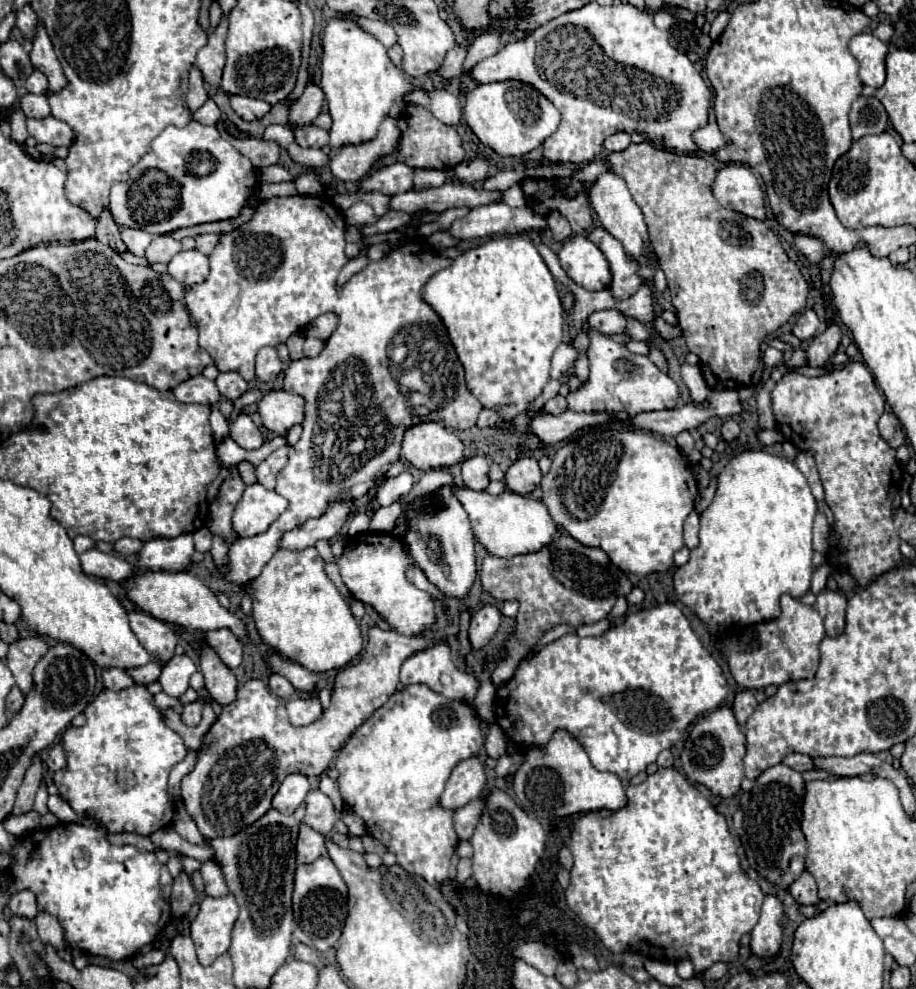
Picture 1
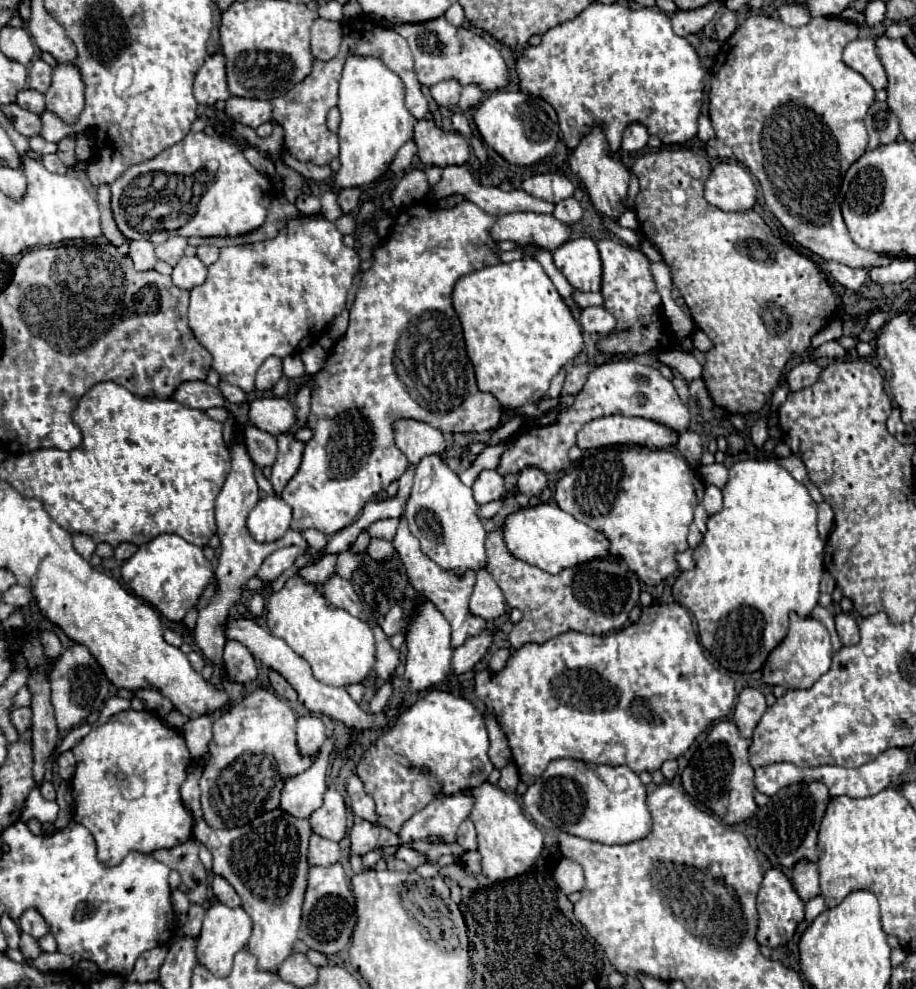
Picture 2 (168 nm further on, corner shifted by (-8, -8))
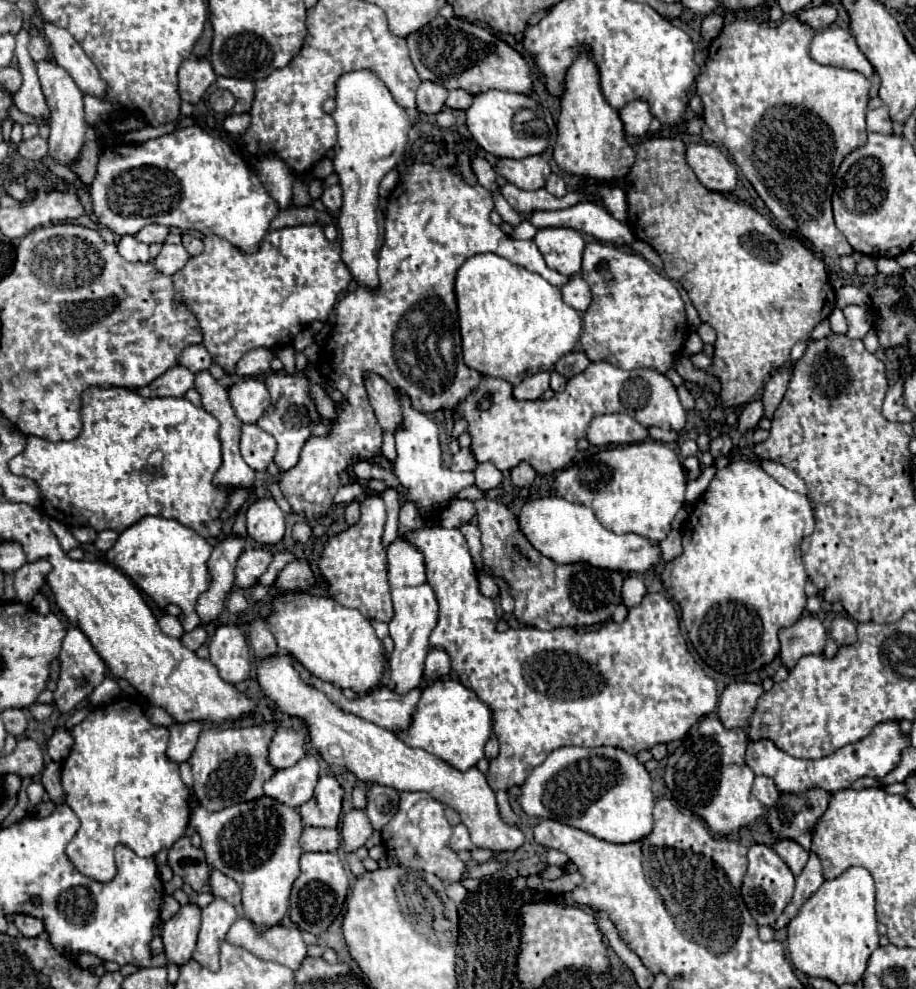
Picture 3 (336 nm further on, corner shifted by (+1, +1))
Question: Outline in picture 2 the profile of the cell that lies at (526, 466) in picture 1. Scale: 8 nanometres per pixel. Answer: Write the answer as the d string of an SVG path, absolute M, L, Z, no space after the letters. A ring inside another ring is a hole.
M526 467L518 475L518 491L528 497L540 495L546 489L546 485L548 485L546 473L538 467Z

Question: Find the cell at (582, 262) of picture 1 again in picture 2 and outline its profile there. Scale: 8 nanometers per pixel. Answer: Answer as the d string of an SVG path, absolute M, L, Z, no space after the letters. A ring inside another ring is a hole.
M580 237L566 241L552 253L552 257L574 289L592 293L602 289L602 261L592 239Z

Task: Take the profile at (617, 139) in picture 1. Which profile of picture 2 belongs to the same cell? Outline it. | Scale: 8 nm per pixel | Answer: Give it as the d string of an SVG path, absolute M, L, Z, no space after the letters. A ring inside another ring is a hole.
M632 123L632 125L624 131L624 137L622 137L622 151L634 153L634 151L644 149L646 143L648 143L648 131L646 131L646 127L640 125L640 123Z

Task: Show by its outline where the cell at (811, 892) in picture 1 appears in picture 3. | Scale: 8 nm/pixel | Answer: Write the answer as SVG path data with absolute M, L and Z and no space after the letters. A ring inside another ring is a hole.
M777 840L773 844L773 850L785 860L785 864L791 868L791 872L795 876L803 870L803 866L807 864L807 858L809 858L807 850L793 840Z

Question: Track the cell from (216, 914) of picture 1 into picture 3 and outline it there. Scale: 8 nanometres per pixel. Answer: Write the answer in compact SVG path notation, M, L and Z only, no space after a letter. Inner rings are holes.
M215 898L201 914L201 930L193 960L209 970L219 970L219 946L225 940L225 932L237 920L237 910L223 898Z

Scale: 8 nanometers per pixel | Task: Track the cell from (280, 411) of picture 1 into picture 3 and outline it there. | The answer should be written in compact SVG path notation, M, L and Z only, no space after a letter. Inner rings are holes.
M243 378L241 382L235 382L227 392L235 416L245 424L255 424L271 404L265 384L257 378Z

